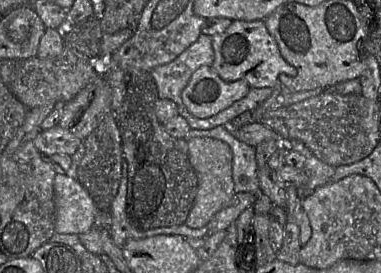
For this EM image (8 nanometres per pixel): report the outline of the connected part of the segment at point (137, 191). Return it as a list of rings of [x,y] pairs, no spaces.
[[[151,71],[133,72],[127,81],[123,105],[116,114],[123,158],[128,162],[126,216],[134,228],[142,231],[186,223],[198,190],[198,178],[189,161],[187,140],[175,138],[165,130],[155,112],[158,99],[158,89]]]

